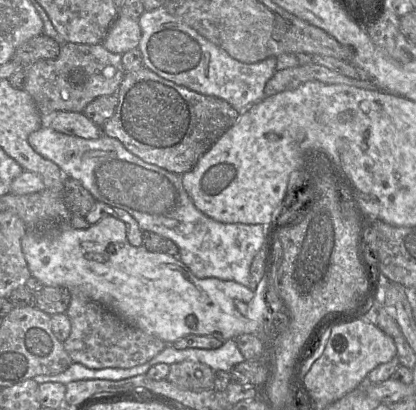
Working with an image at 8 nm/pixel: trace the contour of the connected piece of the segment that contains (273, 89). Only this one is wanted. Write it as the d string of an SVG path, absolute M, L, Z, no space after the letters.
M310 63L299 67L276 71L264 88L265 97L294 90L309 81L324 84L342 84L367 90L379 90L372 81L362 81L332 71L322 65Z

